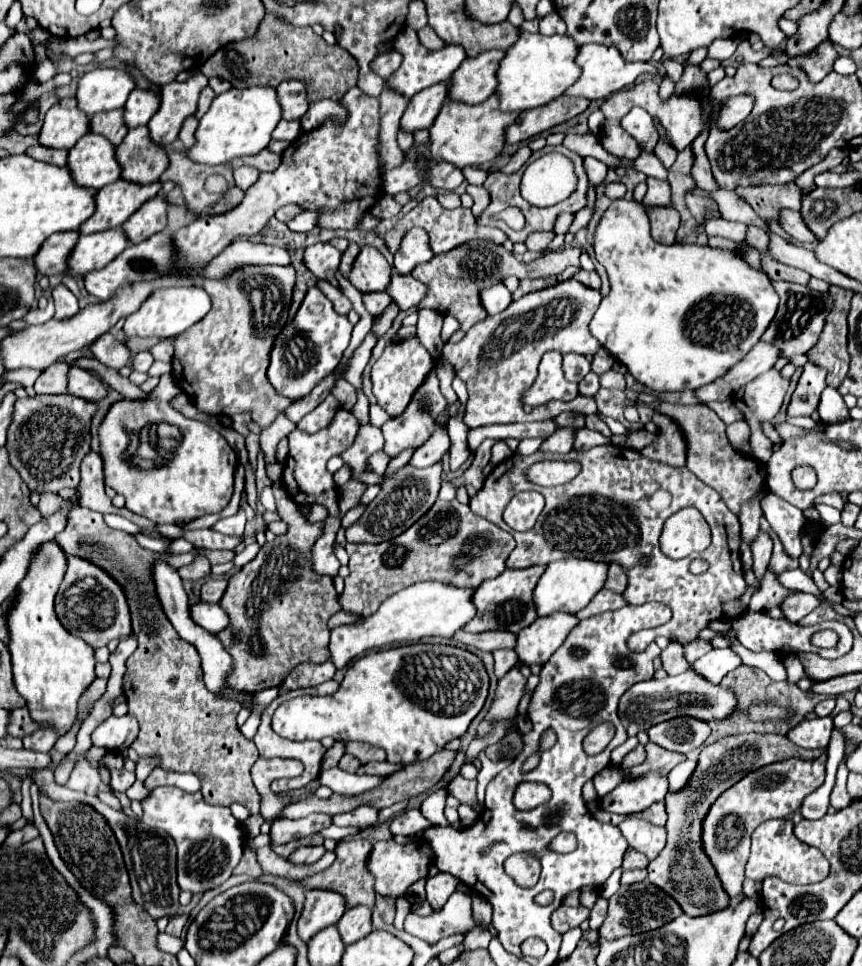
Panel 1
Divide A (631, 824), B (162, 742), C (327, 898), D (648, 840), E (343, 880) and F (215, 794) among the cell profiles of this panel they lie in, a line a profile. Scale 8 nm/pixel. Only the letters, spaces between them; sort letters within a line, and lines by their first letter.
A D
B F
C
E

